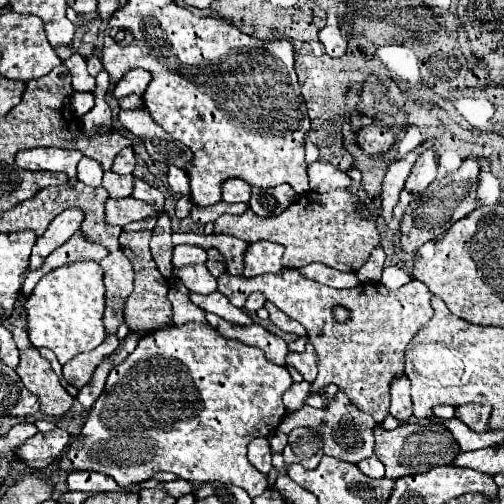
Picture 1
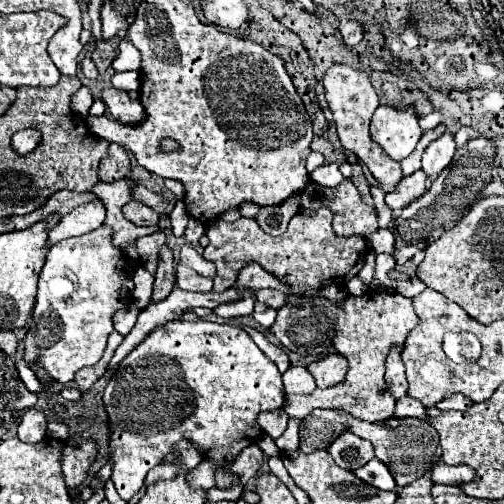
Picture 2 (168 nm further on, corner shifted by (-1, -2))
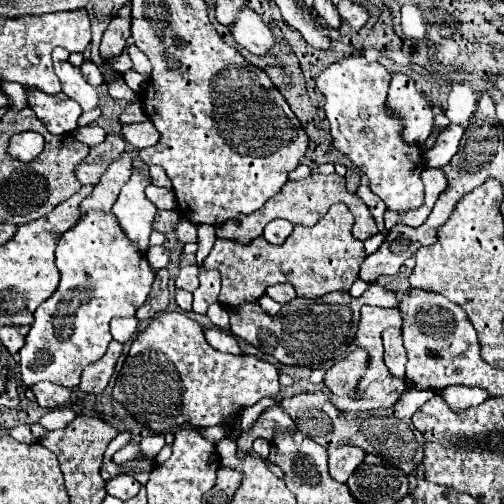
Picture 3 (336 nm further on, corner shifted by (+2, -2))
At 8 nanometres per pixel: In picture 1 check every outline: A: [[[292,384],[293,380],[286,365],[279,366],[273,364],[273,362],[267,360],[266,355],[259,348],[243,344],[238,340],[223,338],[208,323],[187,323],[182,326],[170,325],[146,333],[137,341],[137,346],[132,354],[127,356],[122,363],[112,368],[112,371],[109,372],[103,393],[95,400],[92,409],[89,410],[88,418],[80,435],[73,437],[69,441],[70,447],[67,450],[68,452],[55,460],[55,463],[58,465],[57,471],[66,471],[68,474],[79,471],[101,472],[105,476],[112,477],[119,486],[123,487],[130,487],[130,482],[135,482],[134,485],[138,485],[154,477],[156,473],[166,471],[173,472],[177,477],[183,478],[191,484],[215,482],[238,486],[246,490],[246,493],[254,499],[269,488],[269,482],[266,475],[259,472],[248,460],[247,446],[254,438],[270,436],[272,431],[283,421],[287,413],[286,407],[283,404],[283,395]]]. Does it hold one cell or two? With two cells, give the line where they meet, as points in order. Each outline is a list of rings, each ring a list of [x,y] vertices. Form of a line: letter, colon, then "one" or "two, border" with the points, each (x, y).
A: one

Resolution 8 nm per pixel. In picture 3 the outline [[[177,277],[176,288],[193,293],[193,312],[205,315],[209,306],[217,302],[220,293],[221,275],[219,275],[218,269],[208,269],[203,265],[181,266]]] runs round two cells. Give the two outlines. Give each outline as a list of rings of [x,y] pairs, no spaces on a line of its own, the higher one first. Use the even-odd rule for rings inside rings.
[[[195,265],[181,266],[176,278],[175,286],[190,293],[194,293],[199,286],[198,268]]]
[[[197,265],[199,286],[193,293],[193,312],[205,315],[212,303],[217,302],[221,289],[221,275],[218,269]]]

